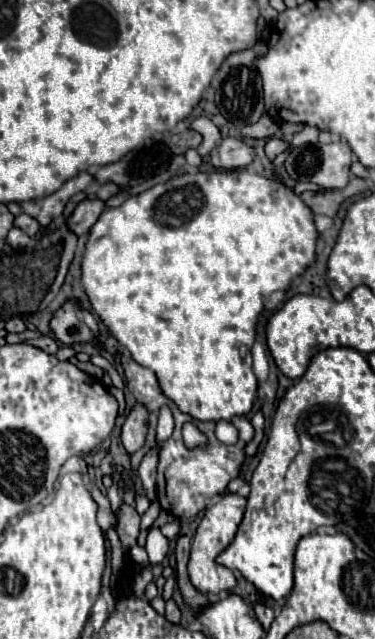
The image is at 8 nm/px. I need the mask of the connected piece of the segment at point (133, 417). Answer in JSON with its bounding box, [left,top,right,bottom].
[121,405,147,455]

